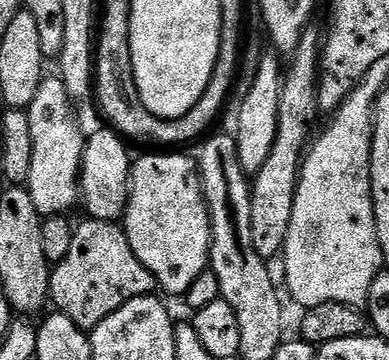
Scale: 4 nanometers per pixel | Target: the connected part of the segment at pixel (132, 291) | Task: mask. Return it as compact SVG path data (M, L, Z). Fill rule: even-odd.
M84 220L74 229L74 241L66 260L55 263L50 274L48 292L50 302L59 313L70 316L78 328L90 332L106 316L118 312L122 304L135 298L147 298L157 289L154 276L134 256L128 233L116 222Z

